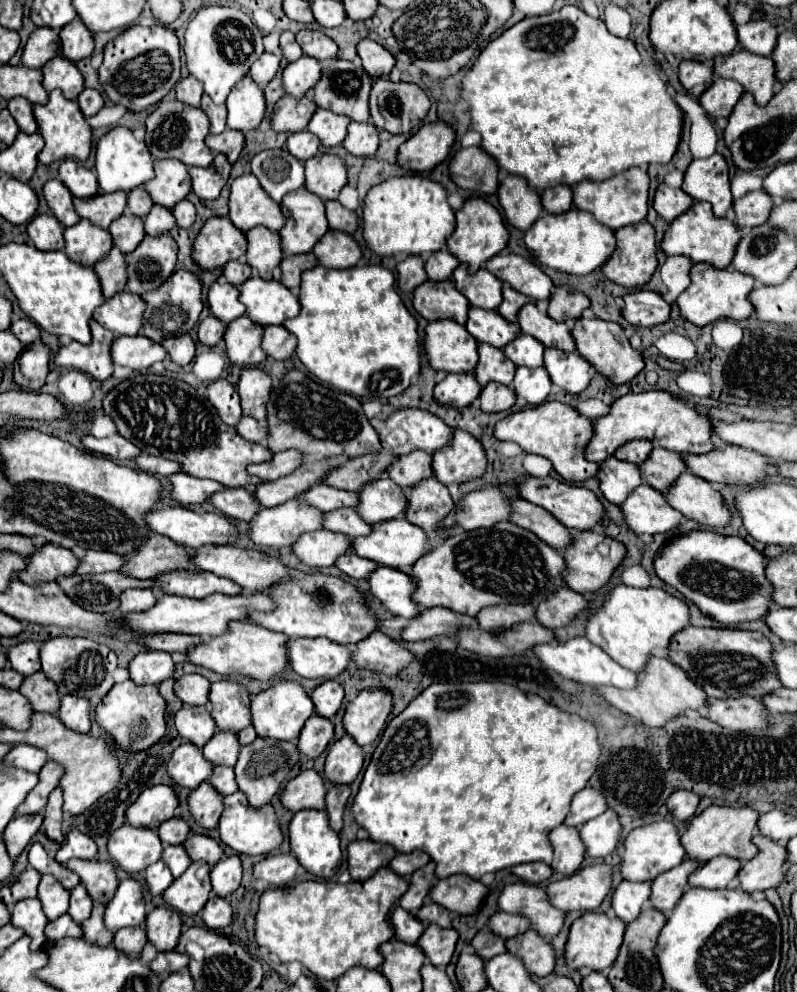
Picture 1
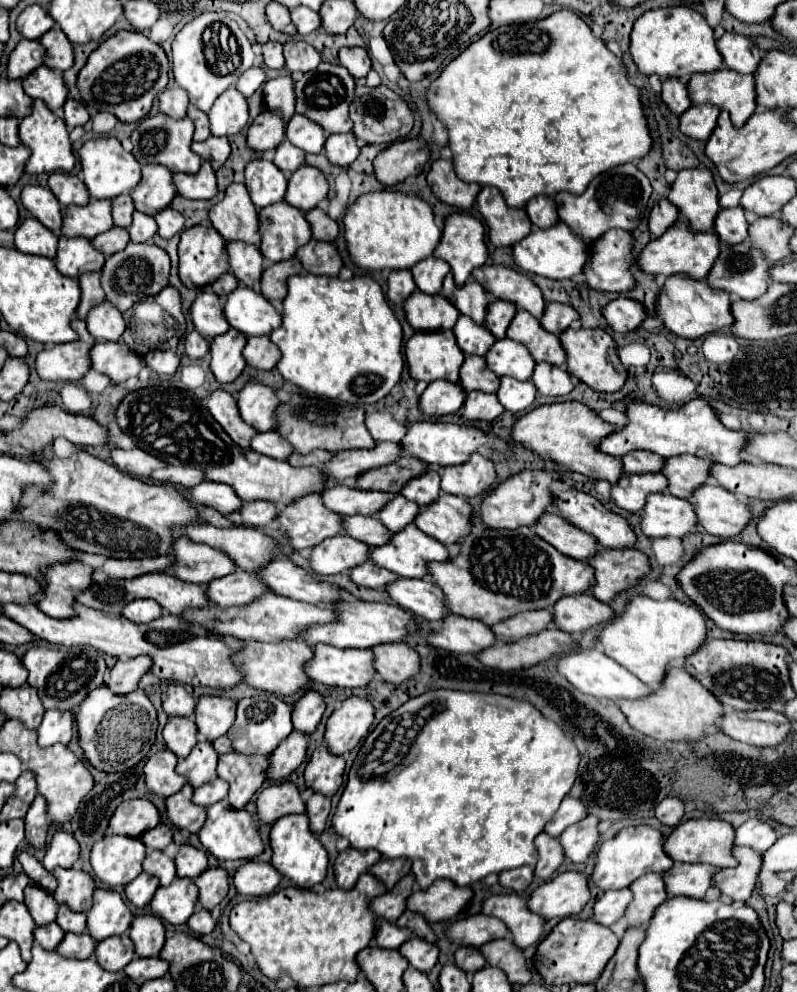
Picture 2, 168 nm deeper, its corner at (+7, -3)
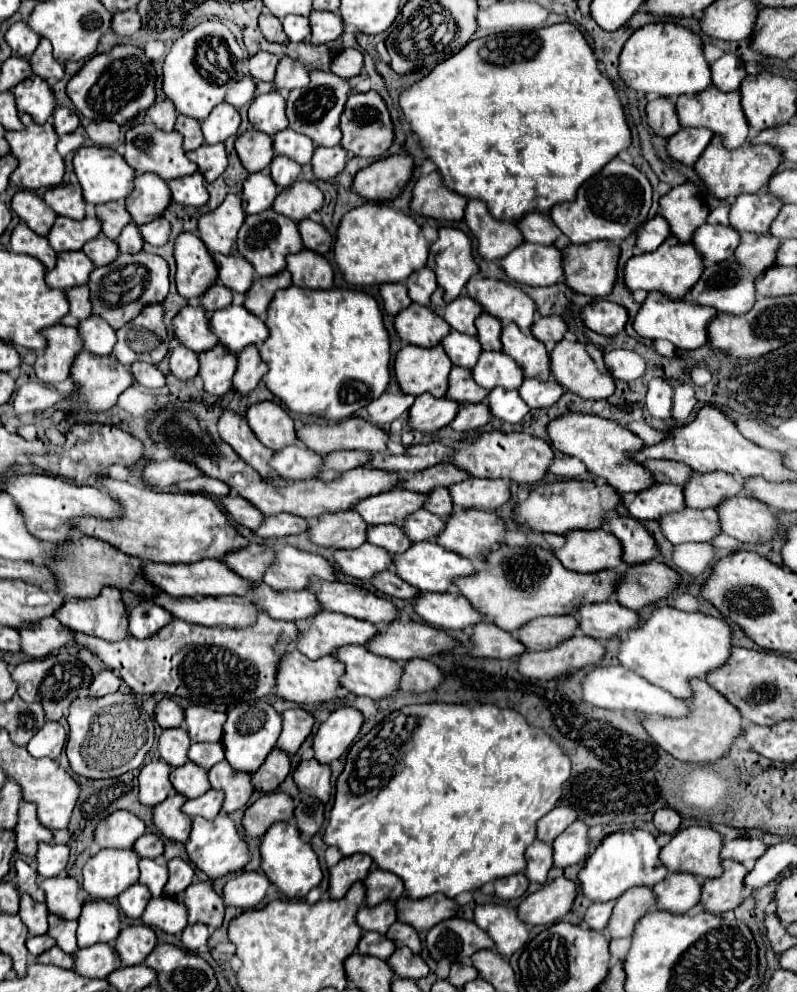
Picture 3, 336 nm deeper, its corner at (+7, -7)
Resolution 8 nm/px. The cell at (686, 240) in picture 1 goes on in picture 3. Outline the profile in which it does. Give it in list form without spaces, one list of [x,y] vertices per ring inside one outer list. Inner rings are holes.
[[[669,235],[657,251],[635,255],[625,263],[625,269],[623,269],[625,287],[629,291],[637,291],[637,289],[659,291],[673,301],[683,299],[685,293],[699,281],[699,277],[703,273],[703,263],[701,261],[703,261],[701,255],[697,253],[697,249],[691,243],[681,245],[681,243],[677,243],[677,239],[673,235]]]

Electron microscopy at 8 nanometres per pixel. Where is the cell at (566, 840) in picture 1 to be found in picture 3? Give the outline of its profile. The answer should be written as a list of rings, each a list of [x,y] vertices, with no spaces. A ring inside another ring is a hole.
[[[533,841],[525,851],[525,859],[527,859],[525,877],[535,881],[535,883],[545,883],[547,873],[553,867],[553,849],[551,849],[551,845],[547,845],[543,841]]]

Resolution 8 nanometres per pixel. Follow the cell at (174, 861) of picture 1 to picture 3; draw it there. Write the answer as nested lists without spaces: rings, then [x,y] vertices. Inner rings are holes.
[[[141,859],[139,873],[139,883],[145,885],[153,897],[161,897],[167,883],[167,865],[157,859]]]

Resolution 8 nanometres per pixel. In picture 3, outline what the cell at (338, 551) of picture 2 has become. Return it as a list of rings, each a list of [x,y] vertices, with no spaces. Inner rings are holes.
[[[363,543],[357,549],[341,549],[333,553],[335,567],[357,579],[371,579],[385,569],[393,569],[393,555],[371,543]]]

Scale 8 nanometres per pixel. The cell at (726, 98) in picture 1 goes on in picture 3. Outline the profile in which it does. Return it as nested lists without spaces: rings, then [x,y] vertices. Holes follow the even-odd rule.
[[[683,127],[673,137],[669,137],[667,153],[675,161],[683,165],[695,165],[699,155],[709,145],[713,133],[709,129],[695,129],[695,127]]]

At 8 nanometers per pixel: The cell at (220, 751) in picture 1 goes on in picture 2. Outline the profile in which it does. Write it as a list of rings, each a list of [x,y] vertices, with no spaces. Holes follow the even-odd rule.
[[[201,741],[193,747],[189,759],[185,757],[177,763],[177,773],[187,777],[193,787],[199,787],[217,777],[217,761],[219,753],[215,751],[215,747],[209,741]]]

